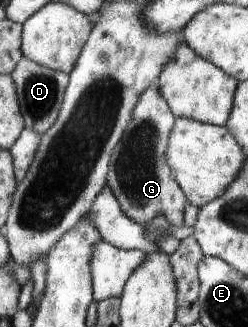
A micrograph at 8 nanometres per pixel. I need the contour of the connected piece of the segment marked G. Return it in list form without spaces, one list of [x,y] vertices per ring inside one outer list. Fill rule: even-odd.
[[[159,85],[148,87],[140,95],[132,119],[126,125],[124,135],[120,137],[120,142],[114,147],[110,157],[108,187],[112,187],[112,192],[118,199],[124,215],[134,219],[138,225],[142,225],[142,228],[144,225],[151,226],[156,215],[168,217],[171,225],[184,226],[184,207],[188,199],[180,189],[180,185],[172,179],[172,171],[166,161],[168,139],[174,123],[176,117],[168,107],[166,99],[162,97]]]

